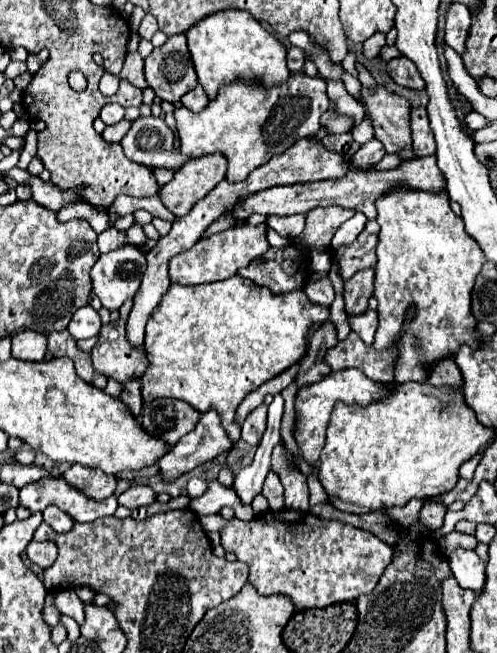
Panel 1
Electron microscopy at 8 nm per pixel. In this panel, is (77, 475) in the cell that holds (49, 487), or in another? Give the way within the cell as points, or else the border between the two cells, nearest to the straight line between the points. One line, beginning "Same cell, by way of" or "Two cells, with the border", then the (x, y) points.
Two cells, with the border (63, 477), (77, 491), (89, 496), (89, 499), (103, 500), (114, 495)

